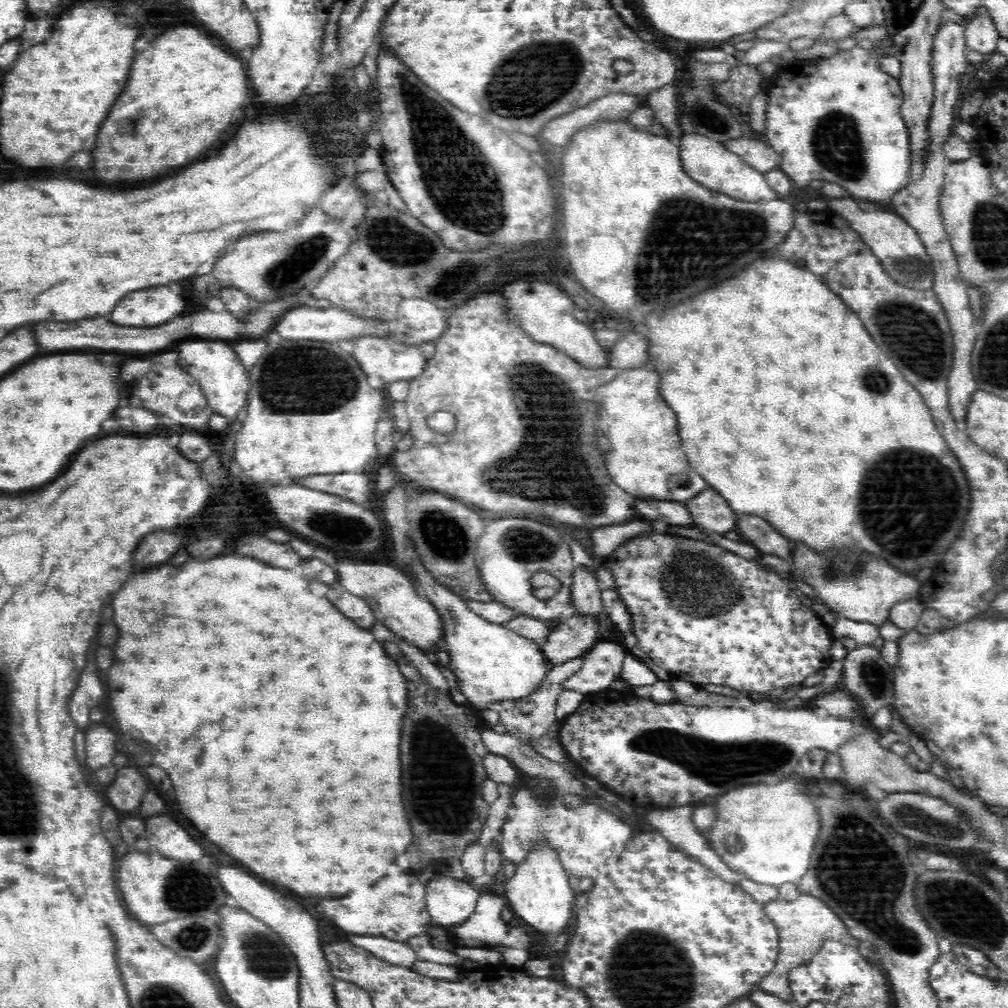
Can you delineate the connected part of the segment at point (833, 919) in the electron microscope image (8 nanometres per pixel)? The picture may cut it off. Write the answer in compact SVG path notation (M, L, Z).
M802 893L792 901L778 898L762 904L762 906L768 919L776 925L779 937L775 966L770 974L765 975L764 978L756 983L755 988L765 993L779 996L790 1002L790 989L788 989L789 971L799 966L802 962L806 962L808 958L812 958L812 955L816 954L825 939L835 939L852 947L857 947L860 943L848 933L847 926L832 910L832 907L819 898L812 896L812 894Z

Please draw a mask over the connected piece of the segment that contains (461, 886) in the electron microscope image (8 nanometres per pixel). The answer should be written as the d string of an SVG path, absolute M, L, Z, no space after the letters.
M433 876L425 885L425 902L432 921L450 925L463 922L475 910L481 890L469 879Z

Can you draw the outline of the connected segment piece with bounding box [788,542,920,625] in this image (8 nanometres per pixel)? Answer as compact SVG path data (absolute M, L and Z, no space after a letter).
M796 542L790 546L792 566L800 572L800 578L808 586L816 590L816 596L822 604L826 604L836 617L848 620L868 621L880 625L889 618L892 607L900 601L916 599L920 584L908 574L894 568L880 556L872 556L856 546L848 548L808 548L804 542Z

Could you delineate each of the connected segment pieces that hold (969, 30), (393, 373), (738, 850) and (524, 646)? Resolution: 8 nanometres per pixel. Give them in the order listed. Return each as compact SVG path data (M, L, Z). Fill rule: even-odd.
M984 4L965 20L965 44L978 53L988 54L996 48L999 36Z
M360 339L353 342L354 352L351 353L361 369L367 375L378 376L386 383L404 380L410 382L420 378L425 371L427 359L418 346L410 346L390 339Z
M804 780L754 783L730 790L716 800L715 826L705 831L709 843L732 870L758 884L798 883L808 872L822 820Z
M414 560L416 586L426 593L426 599L432 603L440 619L441 637L446 642L446 651L450 657L449 669L459 680L461 692L468 699L470 707L482 710L494 707L505 698L518 699L532 694L549 671L542 659L539 646L533 640L520 636L504 624L490 622L476 614L467 599L454 594L449 588L432 580L430 573L424 571L418 560Z

